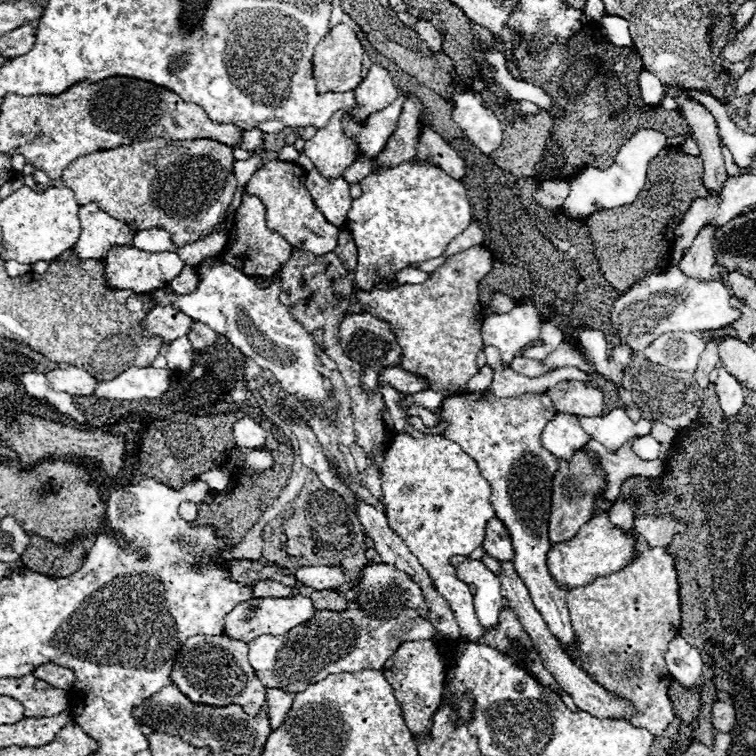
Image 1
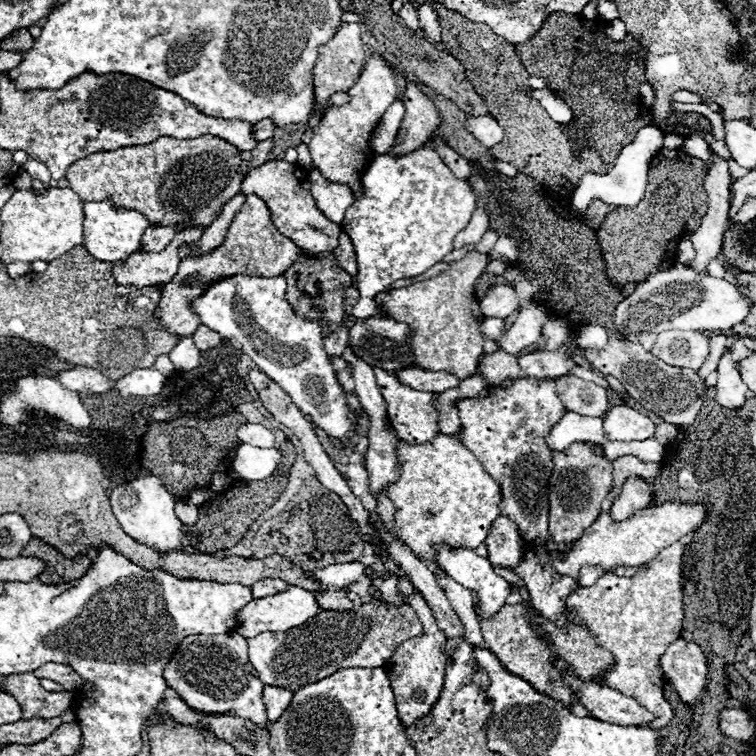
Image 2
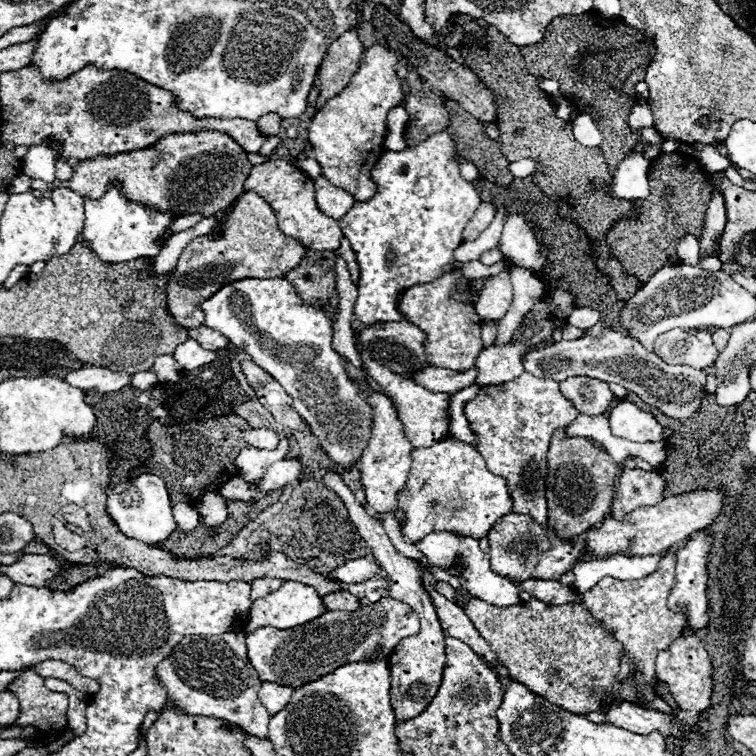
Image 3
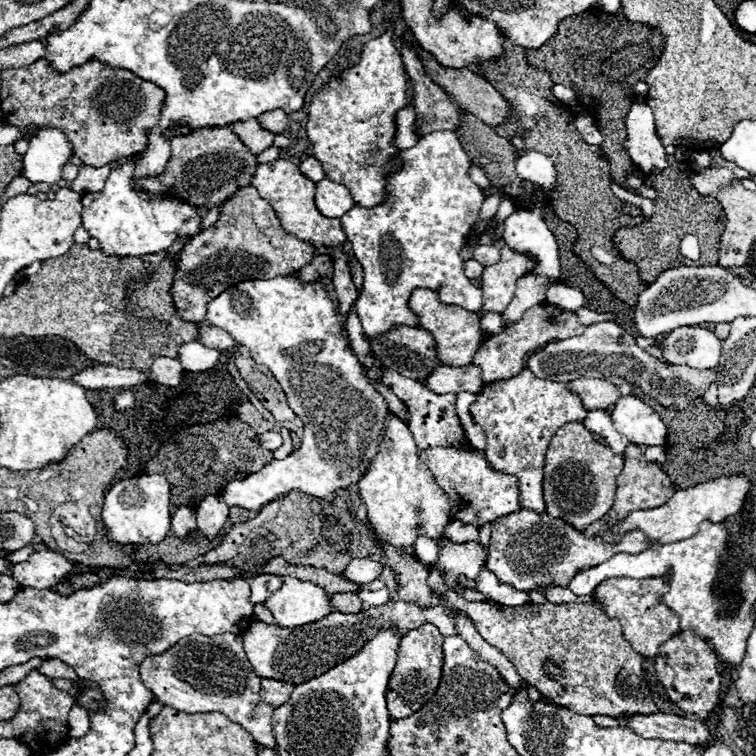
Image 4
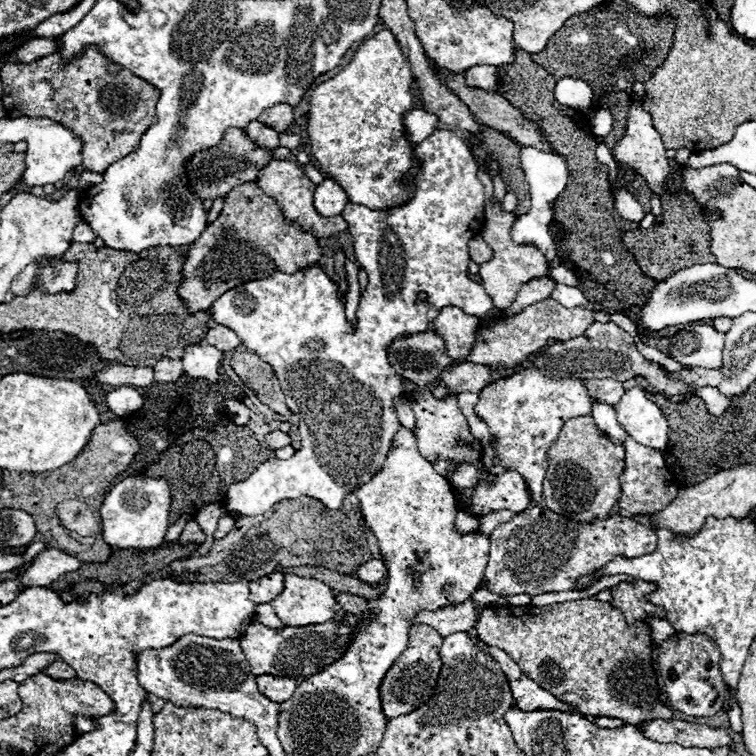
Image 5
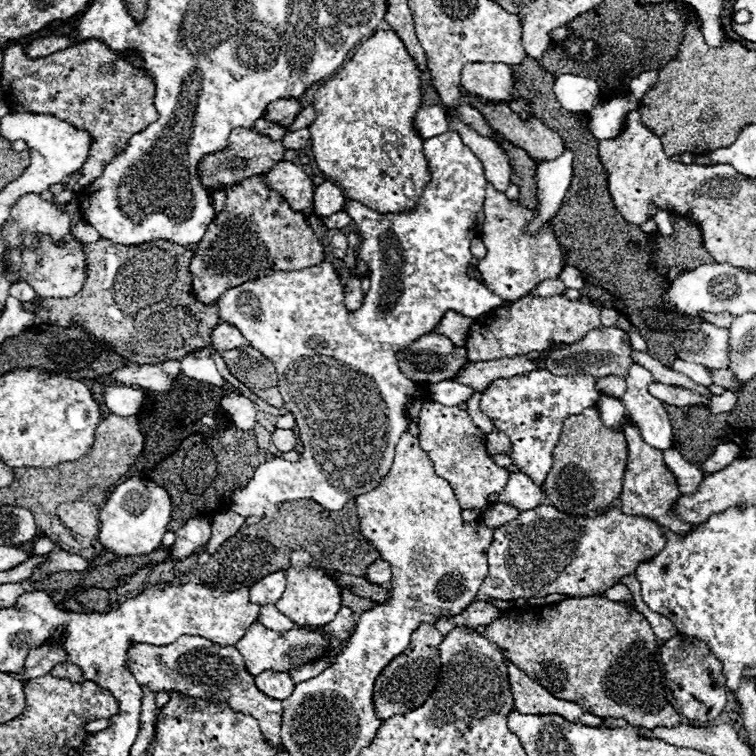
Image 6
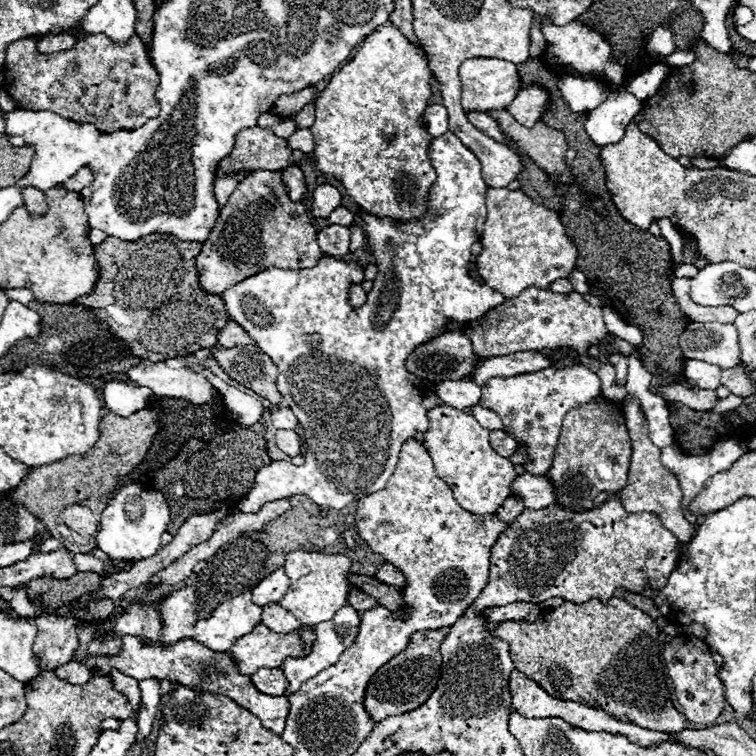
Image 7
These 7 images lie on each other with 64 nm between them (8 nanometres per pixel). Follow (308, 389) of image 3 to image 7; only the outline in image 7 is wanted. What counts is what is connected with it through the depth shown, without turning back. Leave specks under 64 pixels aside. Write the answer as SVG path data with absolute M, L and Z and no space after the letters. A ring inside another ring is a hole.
M446 132L438 138L434 138L434 144L430 144L430 162L436 170L436 182L430 186L430 192L428 192L428 198L426 198L426 214L420 218L420 220L410 220L410 222L396 222L392 218L378 218L378 216L370 216L366 210L358 208L356 210L356 216L362 220L362 228L364 228L364 234L366 234L366 246L368 246L368 252L374 256L374 264L378 268L380 274L376 274L374 278L374 286L372 290L368 292L368 300L364 306L360 308L352 308L348 302L346 302L346 292L350 288L352 282L362 282L364 276L362 272L354 272L352 264L356 262L342 262L342 260L334 260L330 256L322 256L318 260L318 264L314 268L306 268L306 270L280 270L280 268L268 268L266 272L260 272L256 276L250 276L248 280L242 280L240 284L228 288L224 294L222 294L222 300L224 300L224 306L226 306L226 312L228 312L228 318L234 320L236 324L240 324L248 336L256 342L256 346L270 356L270 360L276 364L278 368L278 390L282 394L282 398L286 400L286 406L296 414L298 418L298 424L302 426L302 438L304 438L304 464L302 466L296 466L292 462L286 461L272 461L266 466L262 466L262 470L256 472L256 478L254 478L254 486L248 490L248 494L244 494L238 502L238 510L244 512L244 514L254 514L258 512L266 502L272 502L272 500L280 500L280 498L292 498L292 496L308 496L310 500L314 500L318 506L322 508L334 508L334 510L342 510L344 506L348 506L352 500L360 500L362 496L368 496L368 494L374 494L378 490L382 490L386 486L386 480L394 474L394 468L396 468L396 462L398 462L398 454L400 454L400 446L406 438L414 436L416 432L424 432L428 428L428 418L426 418L426 412L438 404L444 404L438 396L436 396L436 384L430 382L430 380L420 380L416 378L414 374L406 372L404 368L404 360L406 356L422 342L434 338L434 336L440 336L444 334L446 330L446 322L448 320L454 320L454 322L468 322L468 320L476 320L480 318L482 314L486 314L488 310L492 310L494 306L502 304L504 302L504 296L494 292L492 288L484 286L476 280L472 280L468 276L468 262L472 260L472 254L470 254L470 248L476 240L480 240L482 236L482 228L484 228L484 218L486 218L486 182L482 180L482 166L478 162L478 158L458 140L456 134L452 132ZM326 316L330 316L330 334L332 336L326 336Z

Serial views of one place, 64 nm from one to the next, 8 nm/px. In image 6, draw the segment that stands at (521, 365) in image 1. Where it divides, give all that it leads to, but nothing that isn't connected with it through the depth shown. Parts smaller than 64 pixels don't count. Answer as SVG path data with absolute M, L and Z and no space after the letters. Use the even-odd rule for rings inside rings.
M610 326L610 328L602 328L602 330L590 330L582 340L574 342L574 344L566 344L566 346L556 346L550 348L548 354L544 356L544 360L540 362L540 368L552 372L554 376L572 376L574 372L584 372L596 378L606 378L606 376L628 376L630 366L634 364L632 356L632 346L630 346L630 338L624 330ZM710 370L710 374L712 374L712 382L716 384L716 386L722 386L722 388L726 388L726 390L732 390L732 392L738 392L738 384L734 382L734 378L732 378L732 374L730 374L730 370Z

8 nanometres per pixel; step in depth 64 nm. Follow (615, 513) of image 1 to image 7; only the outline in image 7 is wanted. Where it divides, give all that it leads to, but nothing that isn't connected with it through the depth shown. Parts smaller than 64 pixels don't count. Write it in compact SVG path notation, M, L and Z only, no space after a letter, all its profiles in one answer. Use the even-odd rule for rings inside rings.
M624 400L624 418L626 418L626 430L628 430L630 442L632 442L632 458L630 458L628 480L626 480L626 486L618 494L624 510L630 514L640 514L640 512L658 514L664 528L670 528L670 532L680 542L688 544L692 534L694 534L694 524L690 524L682 514L682 506L680 506L682 490L678 486L676 476L660 462L660 450L648 438L648 424L646 424L644 416L640 414L638 400L634 400L634 402Z

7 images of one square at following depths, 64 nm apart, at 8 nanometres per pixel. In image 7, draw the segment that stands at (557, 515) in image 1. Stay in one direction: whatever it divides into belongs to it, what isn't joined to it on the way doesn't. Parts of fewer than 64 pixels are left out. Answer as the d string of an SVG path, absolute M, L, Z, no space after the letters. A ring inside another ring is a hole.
M596 396L590 404L568 412L562 422L552 468L548 470L548 478L556 488L558 506L562 510L584 512L594 508L594 500L600 492L606 492L608 496L618 494L626 486L630 454L632 444L624 426L622 410L610 412L606 398Z

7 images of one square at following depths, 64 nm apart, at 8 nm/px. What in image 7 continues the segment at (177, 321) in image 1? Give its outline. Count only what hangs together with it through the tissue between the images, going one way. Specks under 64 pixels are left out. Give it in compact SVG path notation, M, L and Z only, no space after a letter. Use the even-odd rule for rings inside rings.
M258 170L236 186L228 204L220 210L210 236L196 256L196 270L202 290L220 296L230 286L258 274L258 268L302 270L316 266L320 258L322 250L318 246L316 230L308 220L306 206L302 202L294 204L288 198L280 172Z

